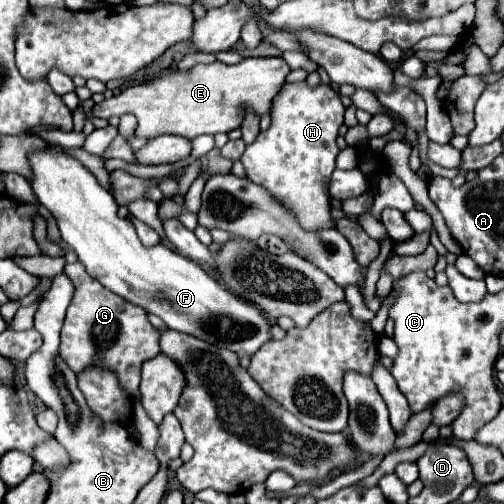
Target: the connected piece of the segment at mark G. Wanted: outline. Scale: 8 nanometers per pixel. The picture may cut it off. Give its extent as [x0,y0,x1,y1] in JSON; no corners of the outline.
[60,263,160,395]

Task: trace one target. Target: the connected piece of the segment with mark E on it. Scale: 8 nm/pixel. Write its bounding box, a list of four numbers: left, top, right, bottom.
[94,57,290,139]

